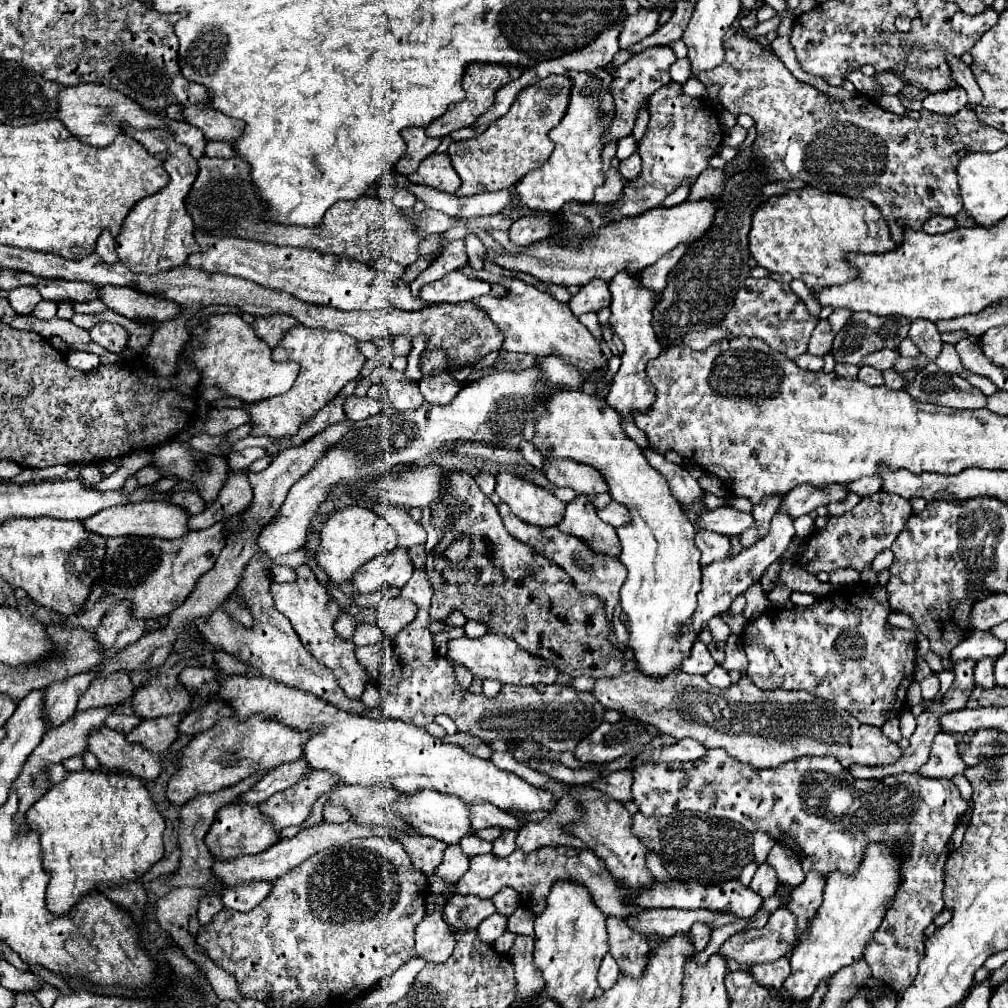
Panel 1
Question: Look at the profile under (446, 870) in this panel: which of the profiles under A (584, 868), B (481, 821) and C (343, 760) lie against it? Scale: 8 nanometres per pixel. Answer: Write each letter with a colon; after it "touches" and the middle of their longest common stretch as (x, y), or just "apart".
A: touches (462, 875)
B: apart
C: apart

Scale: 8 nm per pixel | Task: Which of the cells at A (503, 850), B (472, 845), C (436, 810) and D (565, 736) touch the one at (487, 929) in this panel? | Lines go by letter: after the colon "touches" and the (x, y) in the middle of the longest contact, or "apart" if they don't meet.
A: apart
B: apart
C: apart
D: apart

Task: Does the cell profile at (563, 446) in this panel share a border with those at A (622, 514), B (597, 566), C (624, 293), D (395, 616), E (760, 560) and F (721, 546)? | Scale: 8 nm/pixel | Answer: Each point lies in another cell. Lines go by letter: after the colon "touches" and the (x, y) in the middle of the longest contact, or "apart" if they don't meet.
A: touches (628, 510)
B: touches (624, 579)
C: touches (611, 406)
D: apart
E: touches (695, 607)
F: touches (697, 548)

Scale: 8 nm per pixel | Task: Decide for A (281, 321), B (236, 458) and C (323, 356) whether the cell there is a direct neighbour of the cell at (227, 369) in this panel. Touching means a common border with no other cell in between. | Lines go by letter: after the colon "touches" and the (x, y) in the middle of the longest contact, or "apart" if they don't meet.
A: touches (260, 337)
B: apart
C: touches (291, 384)

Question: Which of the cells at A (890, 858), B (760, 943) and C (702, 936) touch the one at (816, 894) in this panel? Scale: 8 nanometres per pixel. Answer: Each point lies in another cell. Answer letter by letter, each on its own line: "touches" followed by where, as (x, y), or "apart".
A: touches (816, 909)
B: touches (795, 915)
C: apart

